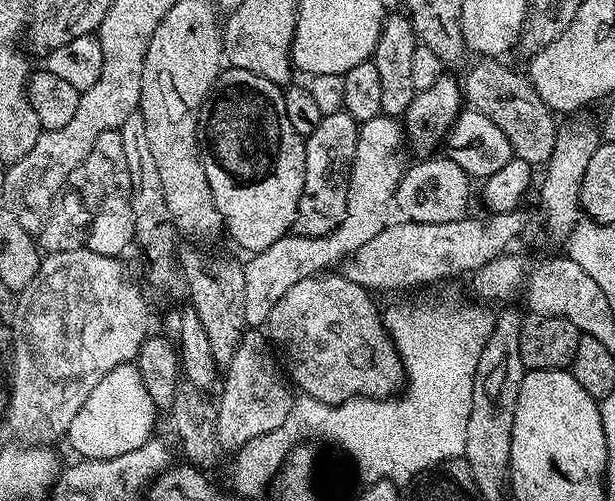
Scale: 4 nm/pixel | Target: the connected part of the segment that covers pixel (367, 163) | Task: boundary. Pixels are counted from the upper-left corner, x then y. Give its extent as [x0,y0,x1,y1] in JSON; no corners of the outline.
[244,109,514,328]

